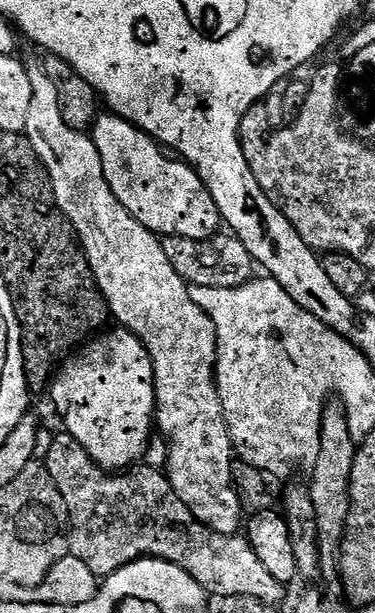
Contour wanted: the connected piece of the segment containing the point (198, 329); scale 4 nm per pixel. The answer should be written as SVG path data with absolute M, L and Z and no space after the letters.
M41 63L25 65L25 79L32 86L32 102L28 106L28 122L24 135L30 139L36 154L48 170L56 194L56 202L62 213L72 222L82 249L104 294L109 315L119 320L125 331L134 335L146 347L154 367L154 407L156 428L170 439L168 443L168 475L170 484L180 494L180 502L192 510L192 514L204 526L229 536L239 535L244 517L244 505L234 488L236 453L230 443L230 431L224 418L218 384L214 381L214 364L218 360L218 339L212 318L196 302L192 302L191 285L182 281L180 274L172 270L172 262L164 255L162 241L153 232L141 225L120 204L112 187L105 180L104 166L93 139L86 132L77 132L64 122L60 114L58 88L48 78Z

